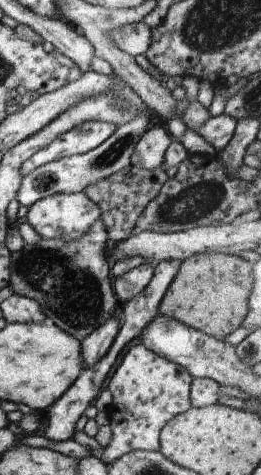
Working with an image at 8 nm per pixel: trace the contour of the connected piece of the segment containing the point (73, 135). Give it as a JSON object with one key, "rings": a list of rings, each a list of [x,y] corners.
{"rings":[[[86,121],[78,127],[58,135],[50,145],[37,151],[29,160],[24,161],[20,171],[23,176],[32,173],[37,167],[46,165],[59,158],[70,157],[86,153],[101,143],[104,143],[114,131],[116,126],[110,122]]]}

